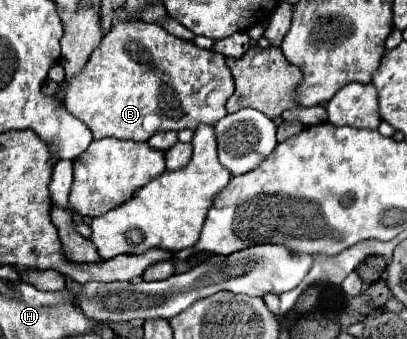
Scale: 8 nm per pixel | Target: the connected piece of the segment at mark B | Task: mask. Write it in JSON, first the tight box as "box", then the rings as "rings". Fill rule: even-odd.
{"box":[42,21,234,141],"rings":[[[118,21],[112,25],[110,33],[104,35],[102,43],[92,51],[88,63],[80,69],[76,77],[72,77],[68,83],[47,80],[42,91],[48,96],[62,93],[66,109],[90,127],[94,139],[116,137],[130,141],[148,141],[153,135],[152,129],[194,131],[200,123],[216,125],[226,115],[226,101],[234,93],[234,79],[230,69],[226,67],[224,55],[200,49],[192,41],[178,39],[156,23]],[[152,117],[160,119],[160,123],[154,124],[155,128],[152,128]]]}

